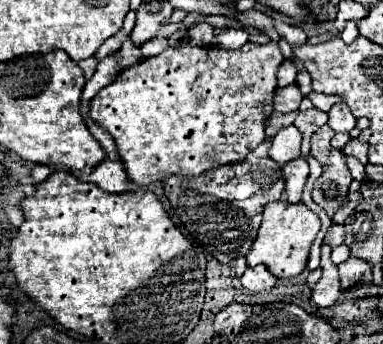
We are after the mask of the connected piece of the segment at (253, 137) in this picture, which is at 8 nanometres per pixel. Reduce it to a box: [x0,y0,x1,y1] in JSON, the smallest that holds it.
[89,41,283,185]

